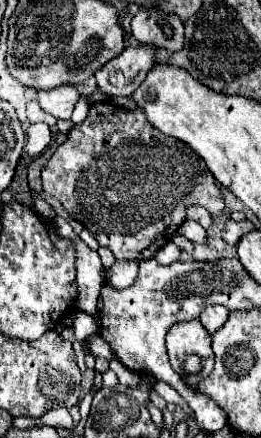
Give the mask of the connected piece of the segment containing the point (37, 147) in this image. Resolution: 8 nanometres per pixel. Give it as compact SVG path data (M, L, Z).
M30 125L28 127L28 141L26 141L26 151L30 155L38 155L40 151L44 151L50 143L50 127L48 125Z

